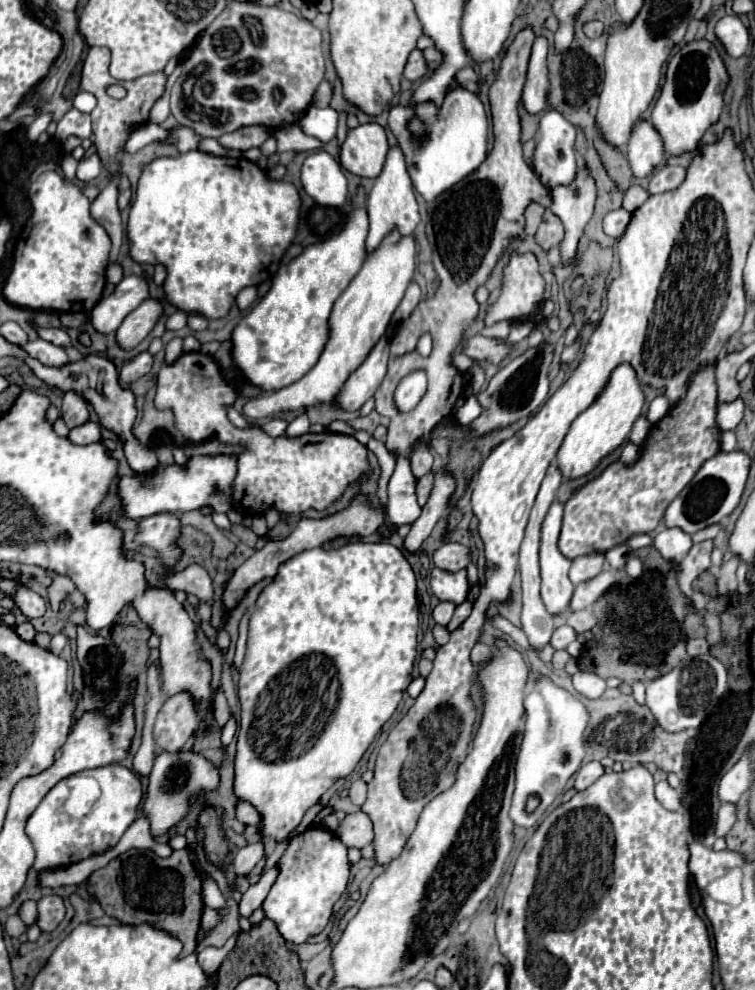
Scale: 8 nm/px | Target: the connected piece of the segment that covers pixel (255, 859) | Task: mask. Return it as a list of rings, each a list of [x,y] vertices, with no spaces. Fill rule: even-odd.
[[[257,841],[257,843],[251,843],[243,849],[237,851],[235,859],[233,859],[233,869],[237,875],[245,875],[249,873],[259,861],[263,859],[263,841]]]

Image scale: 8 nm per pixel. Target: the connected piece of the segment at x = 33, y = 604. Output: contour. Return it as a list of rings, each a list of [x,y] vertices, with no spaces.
[[[25,585],[17,587],[17,591],[13,593],[13,601],[17,603],[17,607],[27,619],[35,619],[45,613],[45,601]]]

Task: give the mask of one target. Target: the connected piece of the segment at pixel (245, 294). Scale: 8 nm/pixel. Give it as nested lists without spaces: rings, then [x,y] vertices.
[[[251,286],[244,288],[236,297],[236,303],[240,310],[248,309],[257,299],[257,287]]]

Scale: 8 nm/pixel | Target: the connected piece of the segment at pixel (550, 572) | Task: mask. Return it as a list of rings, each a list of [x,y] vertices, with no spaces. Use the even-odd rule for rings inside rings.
[[[553,503],[541,531],[541,599],[551,615],[559,615],[569,607],[575,585],[569,579],[571,559],[559,553],[559,529],[563,523],[563,505]]]

